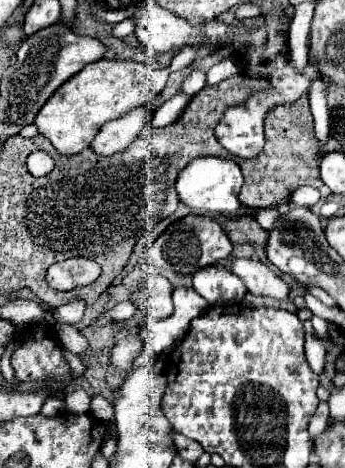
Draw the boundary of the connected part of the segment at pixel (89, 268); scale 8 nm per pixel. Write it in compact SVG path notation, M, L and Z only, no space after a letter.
M69 258L57 262L47 270L47 282L55 290L73 290L77 286L87 286L97 280L101 268L89 258Z

